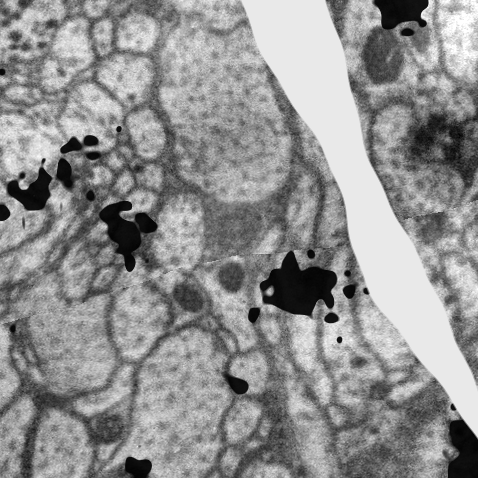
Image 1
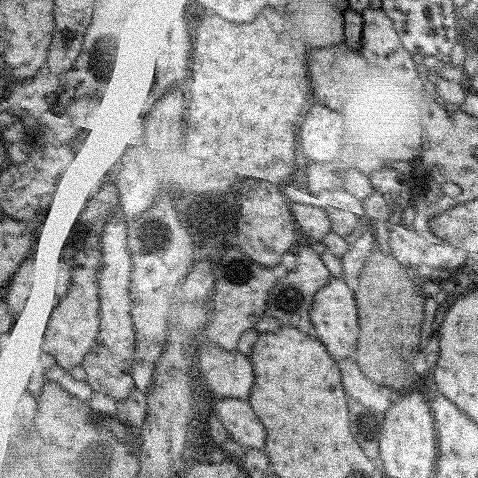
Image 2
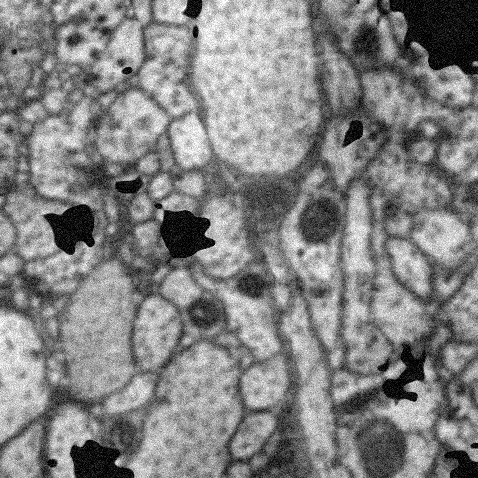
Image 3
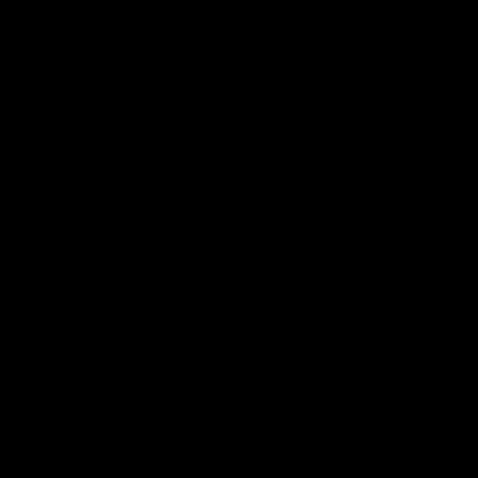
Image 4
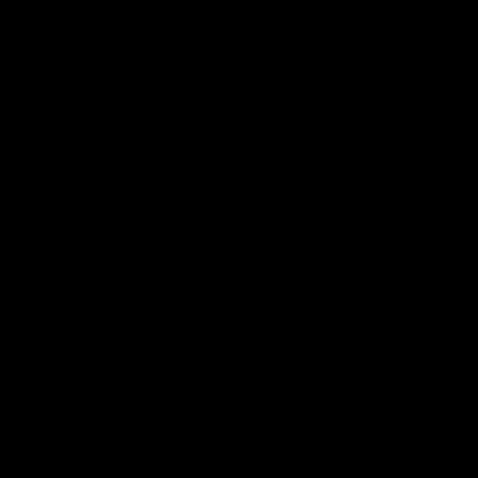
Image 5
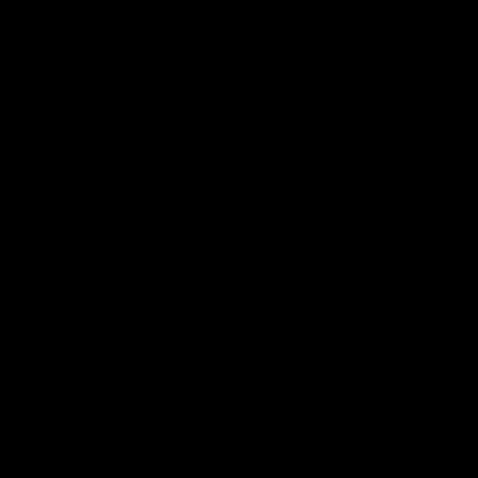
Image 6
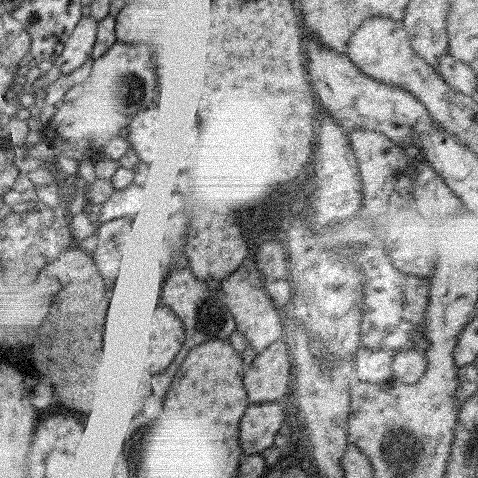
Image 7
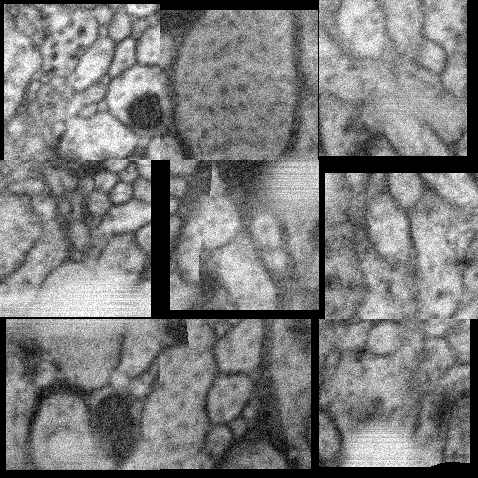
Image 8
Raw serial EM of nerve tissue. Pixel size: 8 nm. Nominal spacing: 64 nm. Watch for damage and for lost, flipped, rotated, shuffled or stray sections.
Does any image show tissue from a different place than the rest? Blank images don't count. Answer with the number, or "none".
none

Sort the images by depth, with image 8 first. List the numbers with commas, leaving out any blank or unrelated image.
8, 7, 3, 2, 1

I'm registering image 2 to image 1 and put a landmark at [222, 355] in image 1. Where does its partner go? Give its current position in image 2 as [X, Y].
[259, 354]

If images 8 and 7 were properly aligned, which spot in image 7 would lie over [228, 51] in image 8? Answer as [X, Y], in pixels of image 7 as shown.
[243, 62]

